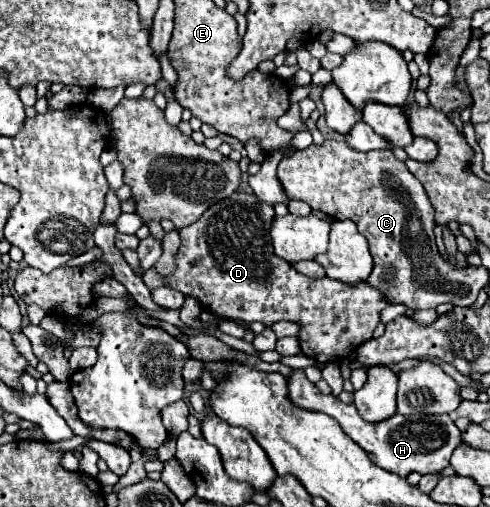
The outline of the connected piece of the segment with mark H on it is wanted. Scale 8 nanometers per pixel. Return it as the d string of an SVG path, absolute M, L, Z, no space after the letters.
M292 369L288 377L288 397L290 401L306 411L320 411L330 415L332 419L338 421L342 431L356 443L360 445L370 461L378 465L380 469L386 469L398 477L406 477L408 473L416 471L420 475L428 473L440 473L444 467L448 467L450 455L456 449L456 445L462 441L462 433L454 425L454 421L448 415L430 415L430 419L412 419L412 417L402 417L396 413L394 417L388 417L386 421L370 425L368 421L362 421L358 415L358 409L354 405L346 405L334 395L324 395L318 391L314 383L306 379L304 369Z

